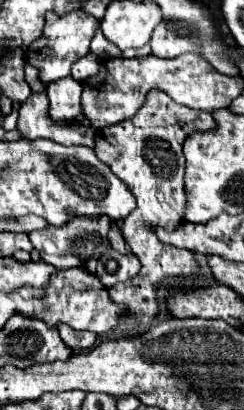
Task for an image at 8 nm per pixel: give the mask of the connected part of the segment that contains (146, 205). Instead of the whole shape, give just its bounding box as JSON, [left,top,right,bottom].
[94,90,218,330]

